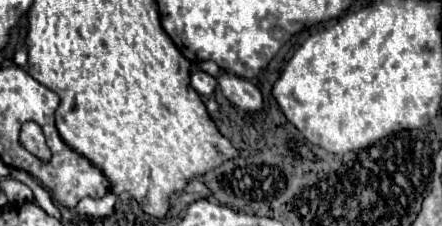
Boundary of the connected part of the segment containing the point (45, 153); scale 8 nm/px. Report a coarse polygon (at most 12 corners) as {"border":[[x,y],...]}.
{"border":[[35,122],[21,126],[21,146],[49,160],[45,136]]}

